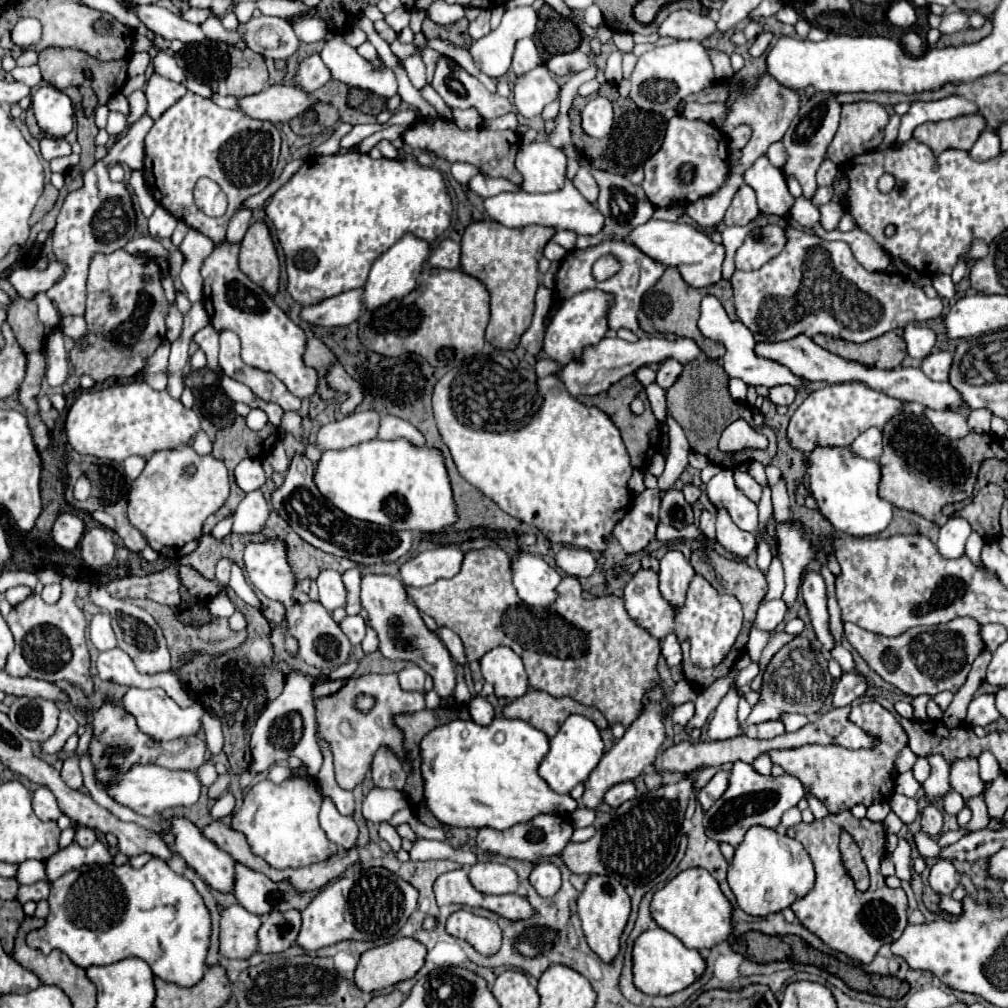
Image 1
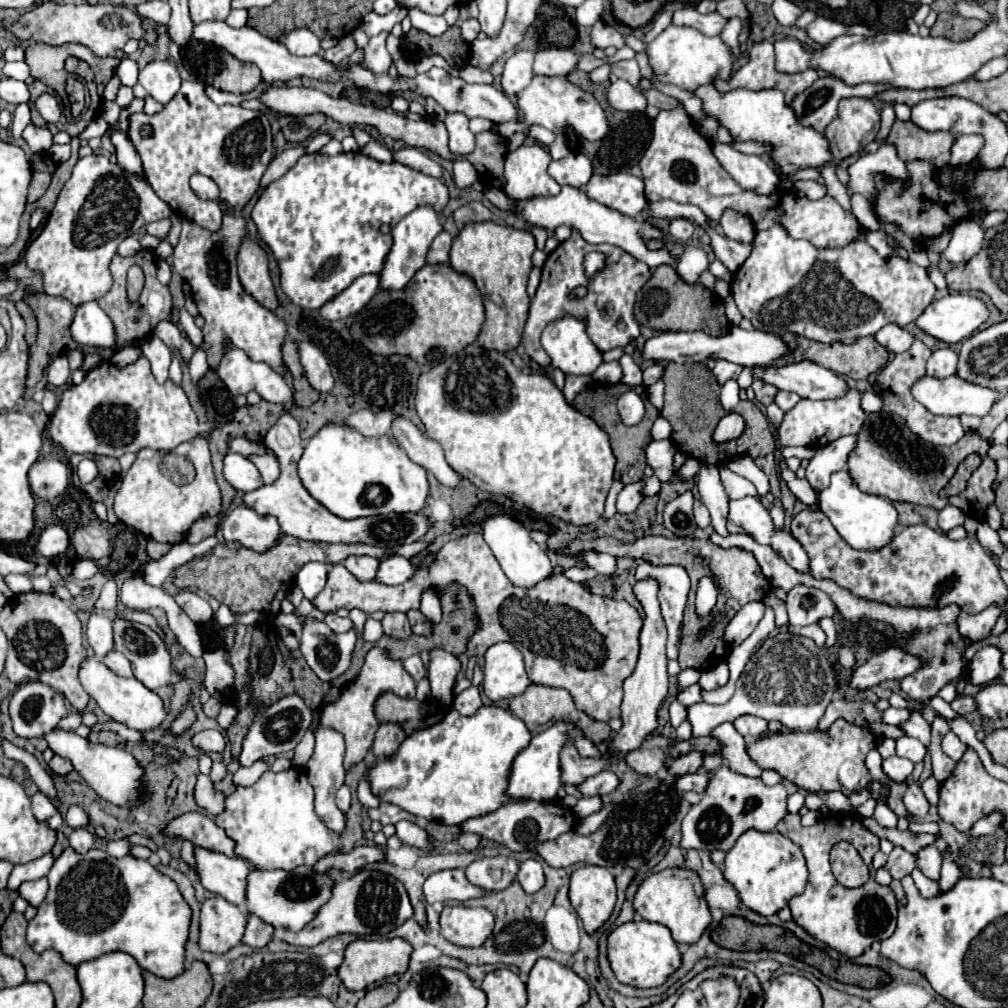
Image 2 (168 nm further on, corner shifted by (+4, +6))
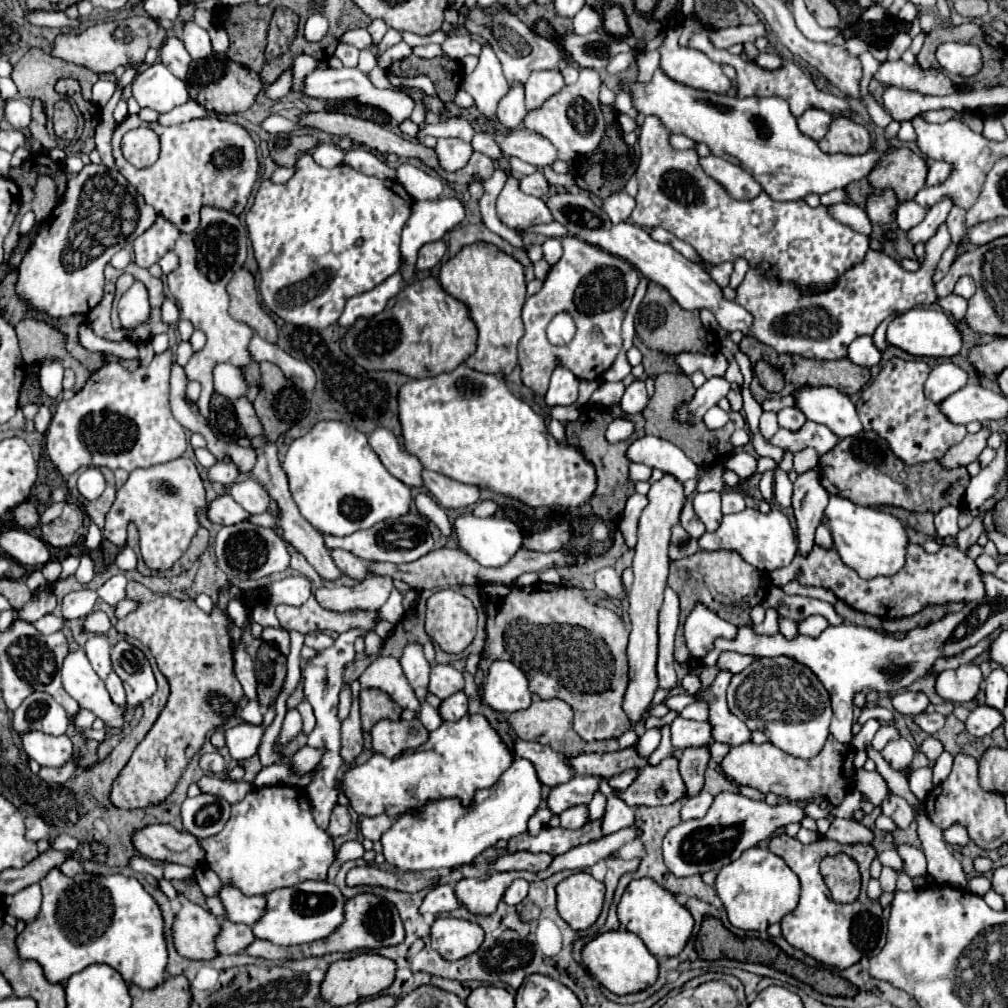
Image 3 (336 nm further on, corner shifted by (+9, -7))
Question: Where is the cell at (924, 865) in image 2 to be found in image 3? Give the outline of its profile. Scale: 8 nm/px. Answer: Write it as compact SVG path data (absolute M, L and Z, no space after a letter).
M900 844L900 846L896 846L896 852L904 860L904 872L910 878L926 876L926 858L924 858L920 848L914 848L914 846L908 846L908 844Z

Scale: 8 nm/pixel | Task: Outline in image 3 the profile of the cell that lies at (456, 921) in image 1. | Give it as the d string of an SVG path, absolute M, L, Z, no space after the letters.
M436 918L432 924L432 948L446 960L460 960L480 948L484 930L468 920Z

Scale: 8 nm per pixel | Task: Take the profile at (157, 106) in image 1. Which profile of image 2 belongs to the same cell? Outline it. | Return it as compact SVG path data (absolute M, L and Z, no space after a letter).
M170 41L169 44L171 44L170 59L153 61L145 69L139 71L139 83L161 105L169 103L181 87L181 76L177 71L177 65L181 58L180 49L173 41Z

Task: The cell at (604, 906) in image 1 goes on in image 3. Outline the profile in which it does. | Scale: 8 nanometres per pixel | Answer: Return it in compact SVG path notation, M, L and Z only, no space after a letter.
M576 872L556 886L556 908L564 922L574 930L592 926L602 912L604 884L588 872Z

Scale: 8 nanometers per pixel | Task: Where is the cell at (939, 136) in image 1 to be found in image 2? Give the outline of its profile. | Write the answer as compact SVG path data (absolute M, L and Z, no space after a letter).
M897 119L887 141L897 147L897 153L903 161L927 159L933 161L935 167L941 167L951 159L951 145L955 143L955 135L943 131L927 133L911 121Z

